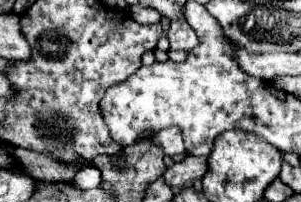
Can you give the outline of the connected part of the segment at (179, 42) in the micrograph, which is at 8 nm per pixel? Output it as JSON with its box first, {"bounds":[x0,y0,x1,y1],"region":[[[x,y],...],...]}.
{"bounds":[168,20,198,50],"region":[[[178,20],[170,24],[168,40],[170,40],[170,50],[192,50],[198,44],[196,32],[190,28],[186,20]]]}

